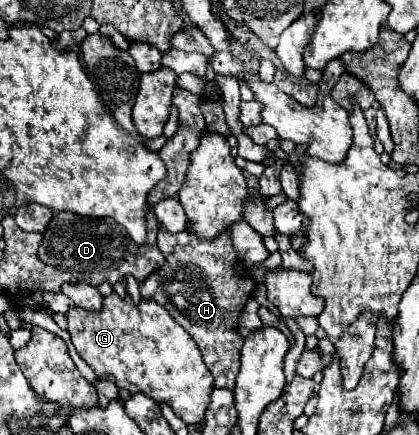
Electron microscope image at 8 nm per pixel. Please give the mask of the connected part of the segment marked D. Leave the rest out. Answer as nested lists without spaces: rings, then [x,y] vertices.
[[[146,210],[148,222],[148,240],[144,246],[132,242],[124,228],[120,228],[114,218],[82,218],[70,212],[56,212],[42,234],[42,242],[38,248],[38,258],[54,268],[70,272],[76,280],[86,280],[92,286],[98,286],[102,280],[110,284],[120,282],[126,274],[132,274],[138,282],[146,280],[154,270],[164,264],[164,256],[156,246],[158,220],[154,218],[154,210]]]

